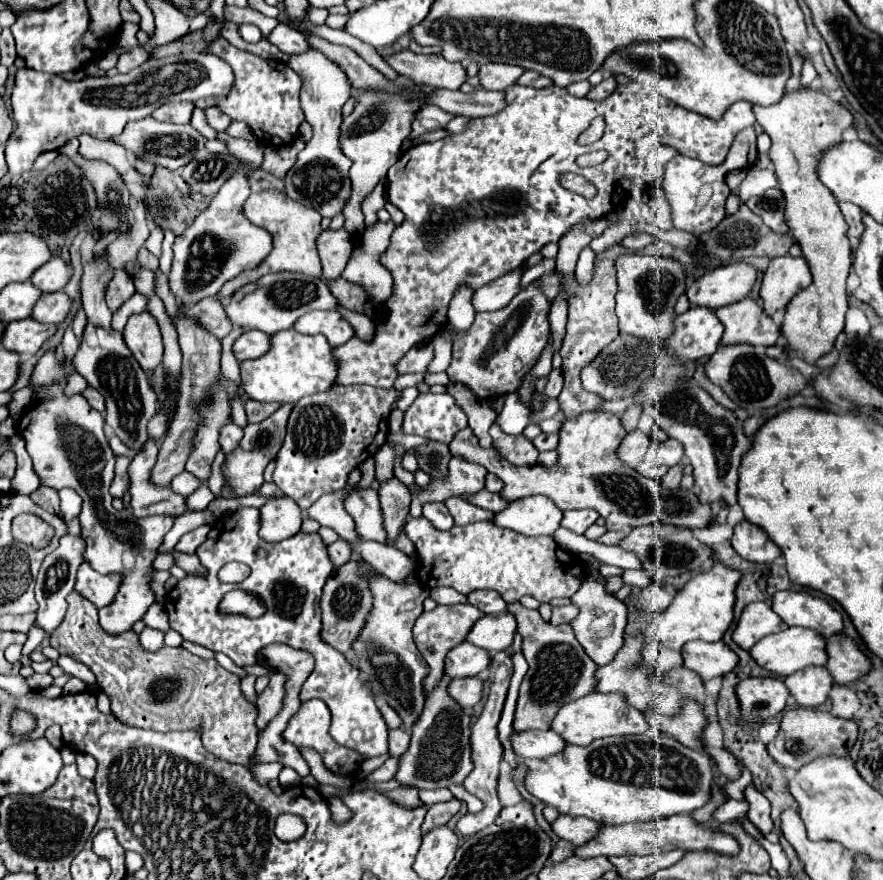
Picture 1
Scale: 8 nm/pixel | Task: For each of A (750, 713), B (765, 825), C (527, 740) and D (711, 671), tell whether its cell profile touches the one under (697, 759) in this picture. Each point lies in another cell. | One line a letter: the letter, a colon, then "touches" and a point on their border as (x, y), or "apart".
A: apart
B: apart
C: touches (556, 752)
D: apart

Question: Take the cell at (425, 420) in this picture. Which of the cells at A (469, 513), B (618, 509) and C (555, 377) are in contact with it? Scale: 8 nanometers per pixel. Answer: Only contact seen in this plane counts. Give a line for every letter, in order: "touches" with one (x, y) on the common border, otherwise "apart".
A: apart
B: touches (457, 432)
C: apart

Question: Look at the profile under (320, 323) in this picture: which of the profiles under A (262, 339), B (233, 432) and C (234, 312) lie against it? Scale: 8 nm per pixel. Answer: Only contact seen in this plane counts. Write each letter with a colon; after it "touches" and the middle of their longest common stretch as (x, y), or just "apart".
A: apart
B: apart
C: touches (312, 310)

